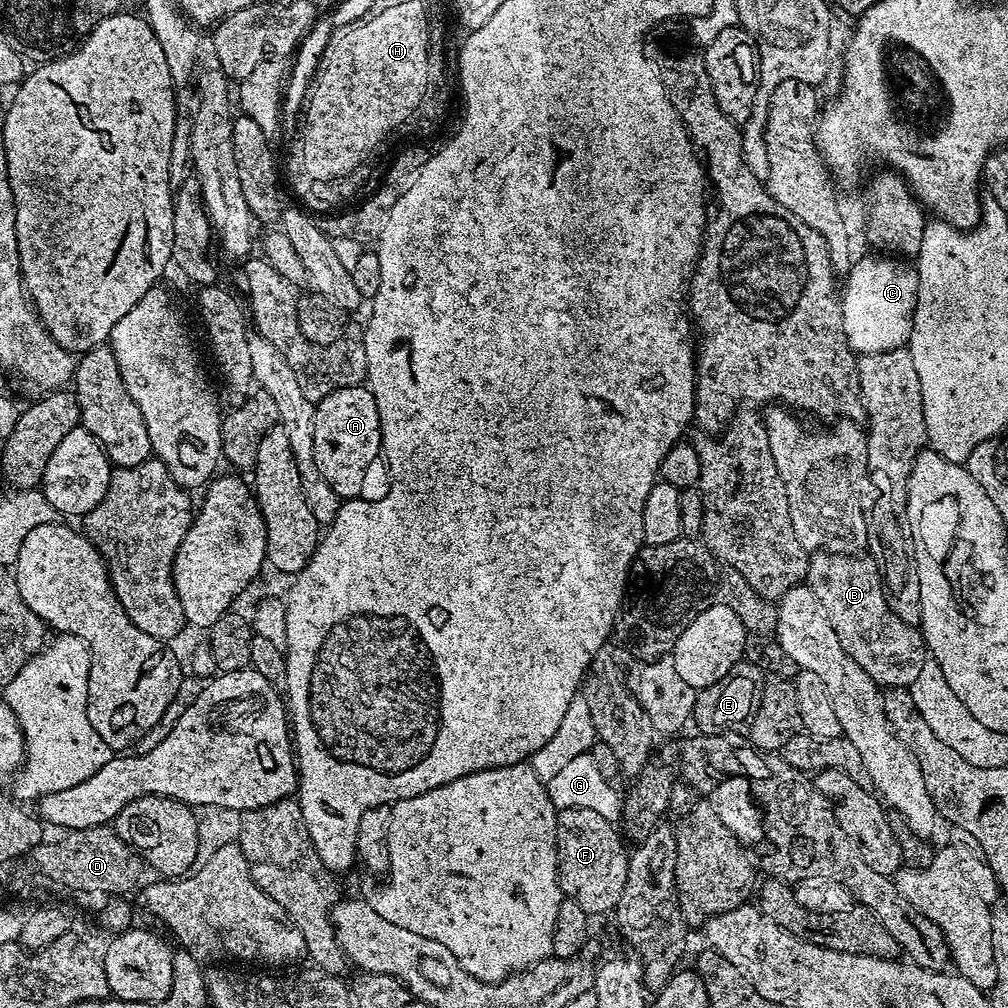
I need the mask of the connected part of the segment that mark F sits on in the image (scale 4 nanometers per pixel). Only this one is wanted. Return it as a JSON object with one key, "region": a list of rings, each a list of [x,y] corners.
{"region":[[[559,809],[556,814],[556,874],[560,878],[561,893],[578,902],[584,912],[611,913],[622,894],[622,886],[626,886],[630,852],[627,847],[624,849],[623,843],[617,825],[596,810]]]}

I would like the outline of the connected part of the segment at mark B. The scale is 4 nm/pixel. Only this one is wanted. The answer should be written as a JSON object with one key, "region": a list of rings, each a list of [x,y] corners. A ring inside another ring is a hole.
{"region":[[[813,552],[808,562],[808,578],[806,581],[809,588],[818,594],[818,602],[830,618],[830,626],[834,626],[834,634],[838,634],[838,642],[842,642],[842,650],[870,674],[870,678],[881,689],[907,688],[909,689],[922,674],[922,666],[930,659],[930,653],[924,643],[924,637],[919,627],[902,622],[894,610],[890,610],[889,598],[884,591],[884,578],[880,574],[880,566],[871,555],[857,554],[845,556],[838,552]]]}

